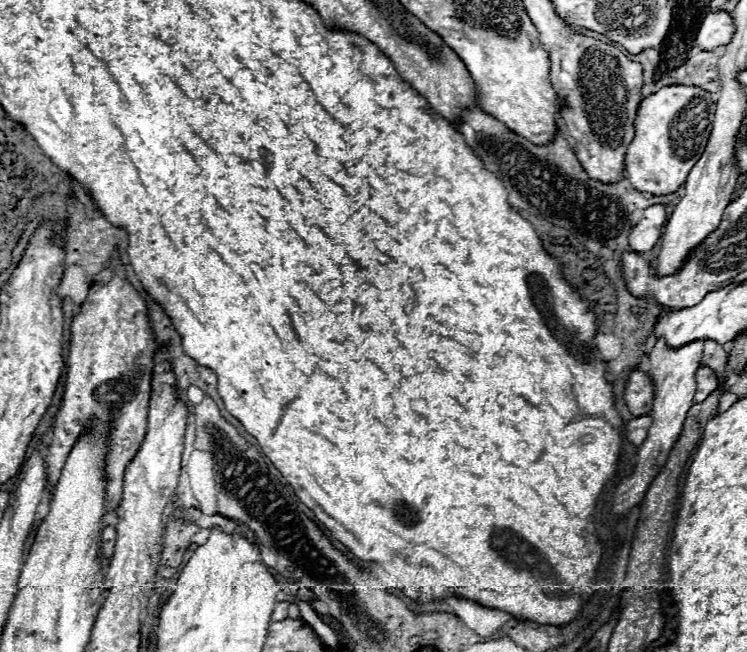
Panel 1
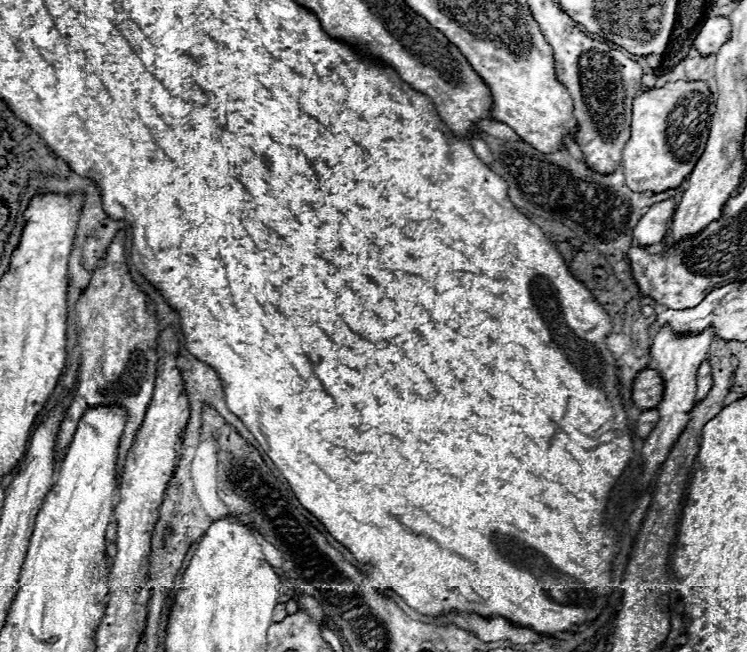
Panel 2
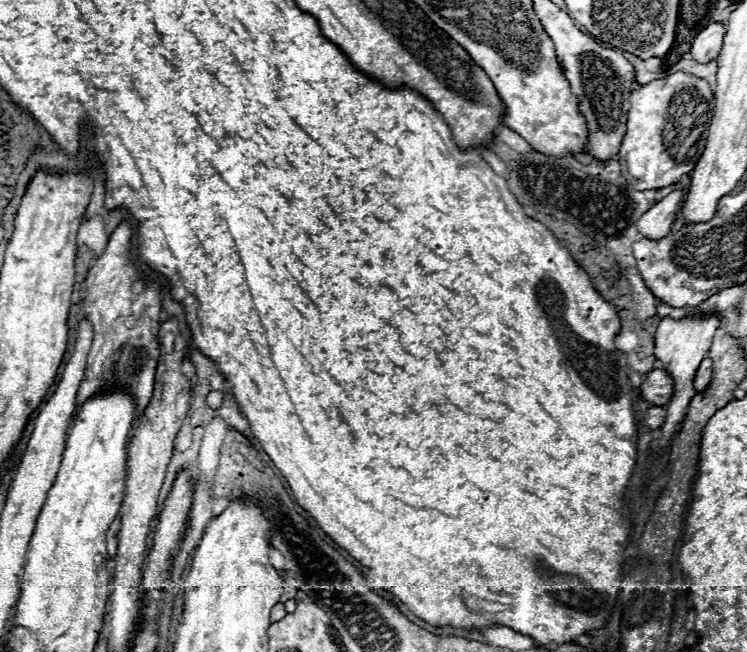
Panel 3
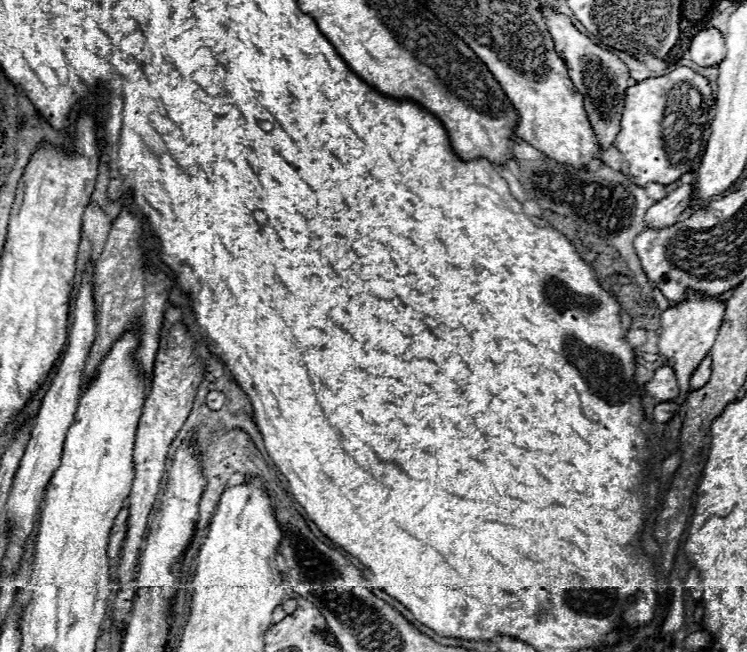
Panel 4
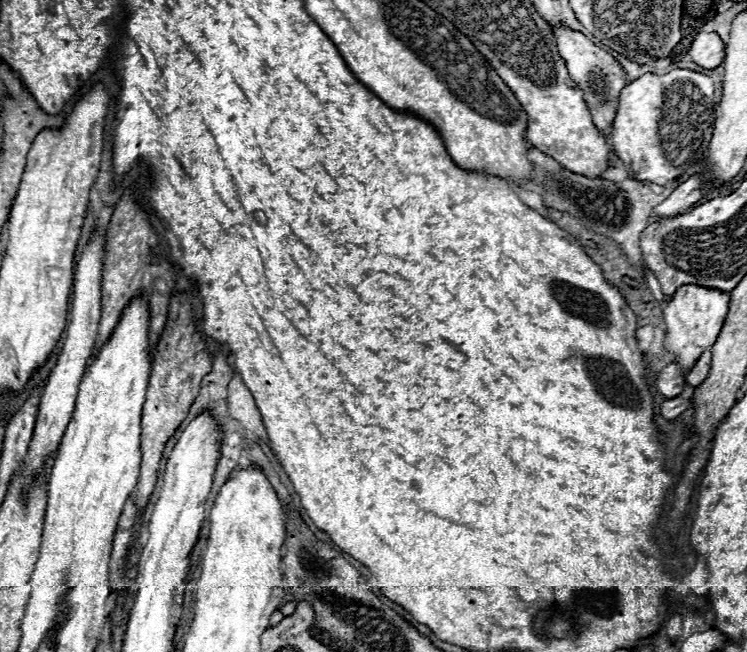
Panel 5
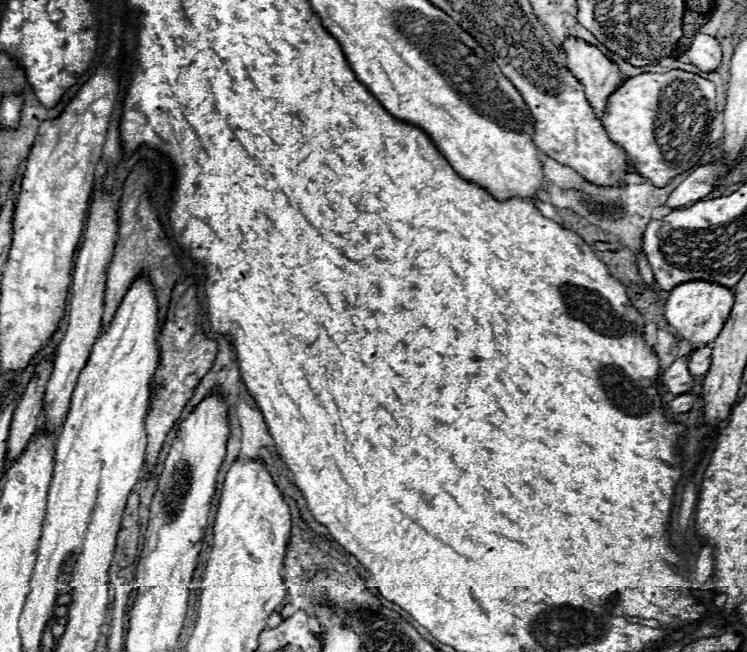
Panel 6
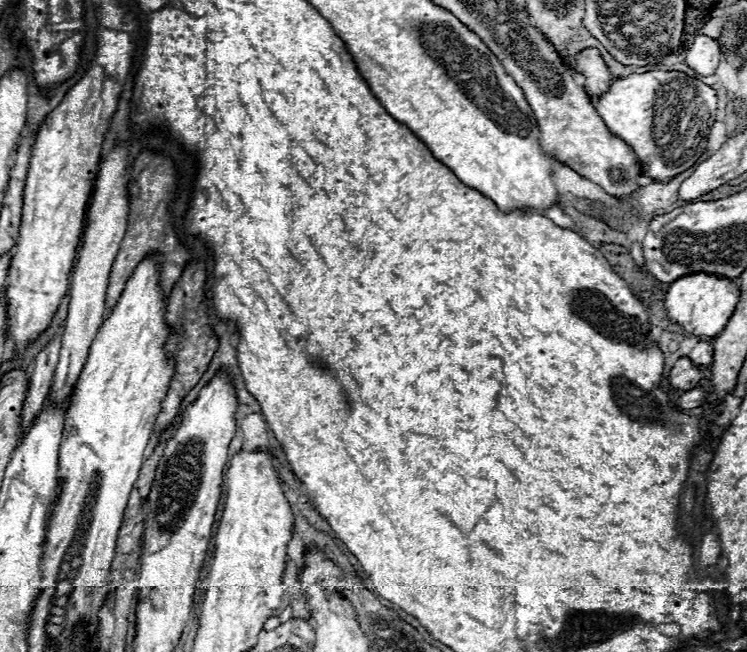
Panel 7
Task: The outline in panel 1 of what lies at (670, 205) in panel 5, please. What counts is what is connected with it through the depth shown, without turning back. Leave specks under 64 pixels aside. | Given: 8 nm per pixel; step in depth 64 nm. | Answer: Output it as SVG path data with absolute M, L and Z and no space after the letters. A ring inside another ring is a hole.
M658 204L658 206L646 208L640 222L628 234L628 250L638 254L652 250L662 236L664 224L666 224L666 206Z

